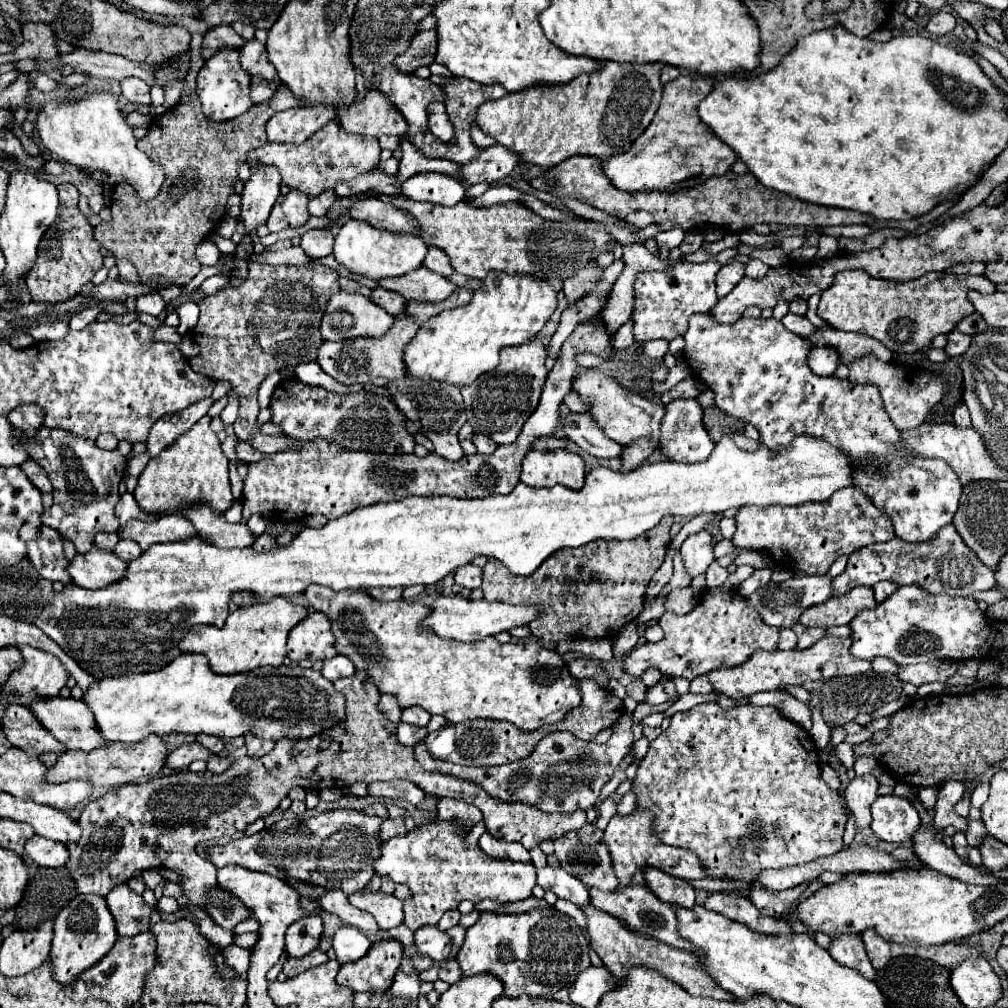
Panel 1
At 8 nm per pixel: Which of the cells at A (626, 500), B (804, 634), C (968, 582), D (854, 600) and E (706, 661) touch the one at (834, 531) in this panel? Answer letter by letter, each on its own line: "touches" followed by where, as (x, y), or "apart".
A: touches (798, 504)
B: apart
C: touches (872, 544)
D: apart
E: apart

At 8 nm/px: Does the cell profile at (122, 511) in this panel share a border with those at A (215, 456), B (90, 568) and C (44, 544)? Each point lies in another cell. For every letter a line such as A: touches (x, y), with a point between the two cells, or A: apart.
A: touches (142, 507)
B: apart
C: apart

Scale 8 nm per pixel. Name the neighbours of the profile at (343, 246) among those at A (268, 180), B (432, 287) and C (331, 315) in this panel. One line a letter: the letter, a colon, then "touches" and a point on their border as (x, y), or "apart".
A: apart
B: touches (400, 275)
C: apart

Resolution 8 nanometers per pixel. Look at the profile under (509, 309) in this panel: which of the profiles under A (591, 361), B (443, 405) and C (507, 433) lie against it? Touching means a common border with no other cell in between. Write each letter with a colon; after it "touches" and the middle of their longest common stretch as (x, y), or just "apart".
A: apart
B: touches (434, 379)
C: touches (498, 360)

